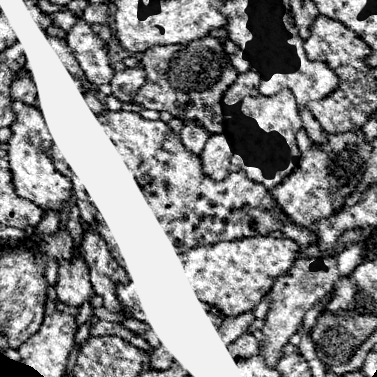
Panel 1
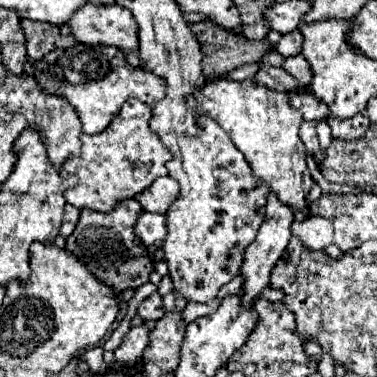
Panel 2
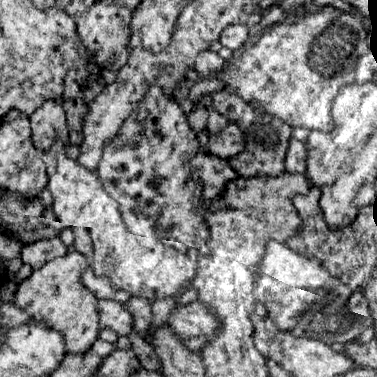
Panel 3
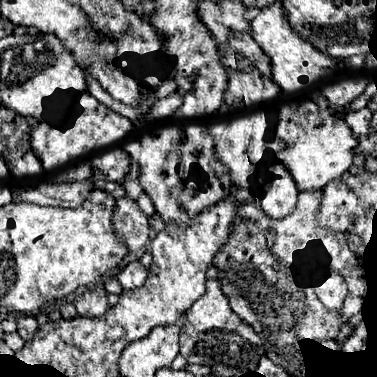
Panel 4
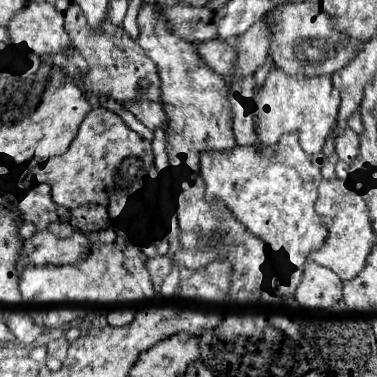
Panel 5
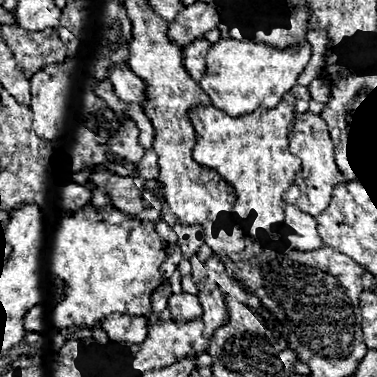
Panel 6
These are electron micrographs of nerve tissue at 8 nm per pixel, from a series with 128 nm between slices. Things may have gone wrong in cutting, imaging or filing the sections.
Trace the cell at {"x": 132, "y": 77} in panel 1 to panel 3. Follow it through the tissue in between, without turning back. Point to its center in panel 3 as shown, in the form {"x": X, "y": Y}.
{"x": 206, "y": 64}

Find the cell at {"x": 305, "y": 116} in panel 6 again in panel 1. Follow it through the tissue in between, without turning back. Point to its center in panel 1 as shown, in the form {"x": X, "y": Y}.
{"x": 44, "y": 357}

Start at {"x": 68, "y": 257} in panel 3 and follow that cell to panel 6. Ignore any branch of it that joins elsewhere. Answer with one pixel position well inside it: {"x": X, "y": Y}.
{"x": 241, "y": 74}

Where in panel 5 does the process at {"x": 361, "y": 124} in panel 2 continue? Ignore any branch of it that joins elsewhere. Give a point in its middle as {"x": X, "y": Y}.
{"x": 348, "y": 147}

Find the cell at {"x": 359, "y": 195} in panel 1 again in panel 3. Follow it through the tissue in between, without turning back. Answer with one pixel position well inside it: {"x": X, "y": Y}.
{"x": 367, "y": 355}

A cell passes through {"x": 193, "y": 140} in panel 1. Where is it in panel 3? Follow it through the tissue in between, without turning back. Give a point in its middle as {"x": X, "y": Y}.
{"x": 228, "y": 143}

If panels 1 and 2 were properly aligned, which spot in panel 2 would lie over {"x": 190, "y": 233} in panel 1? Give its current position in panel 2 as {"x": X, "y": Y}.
{"x": 243, "y": 174}

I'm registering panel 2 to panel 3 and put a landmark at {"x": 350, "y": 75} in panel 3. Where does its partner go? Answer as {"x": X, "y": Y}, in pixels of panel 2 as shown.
{"x": 12, "y": 298}

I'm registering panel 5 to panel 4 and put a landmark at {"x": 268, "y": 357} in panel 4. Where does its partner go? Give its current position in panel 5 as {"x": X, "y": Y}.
{"x": 318, "y": 363}

